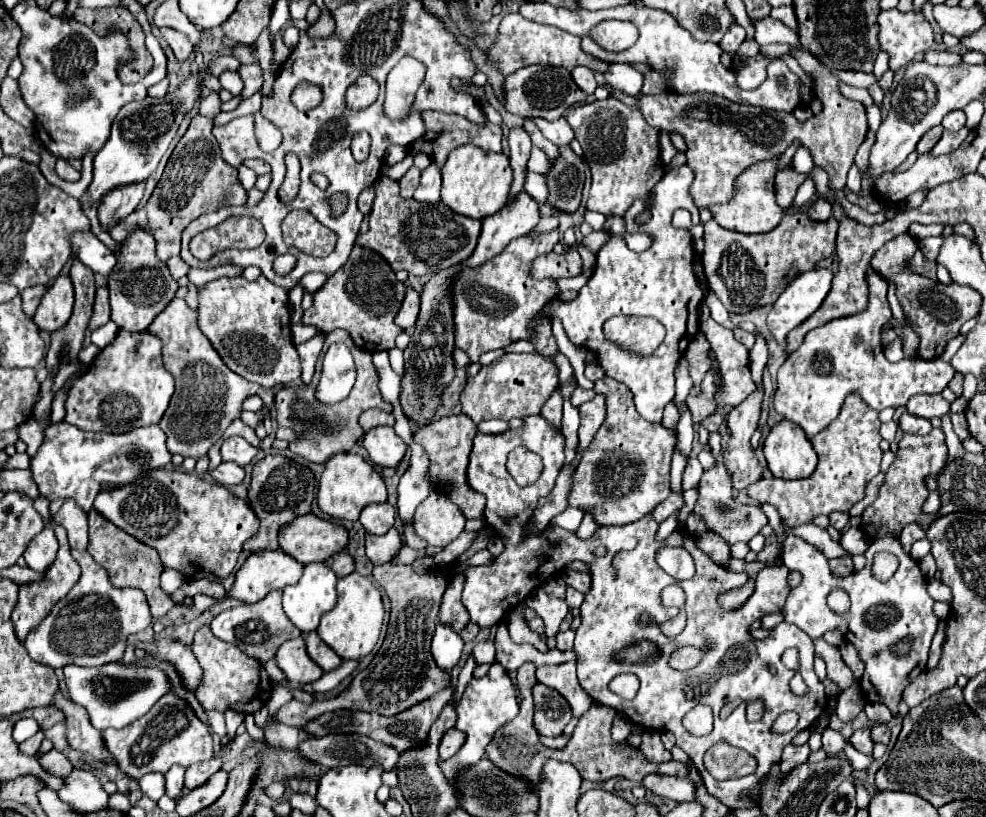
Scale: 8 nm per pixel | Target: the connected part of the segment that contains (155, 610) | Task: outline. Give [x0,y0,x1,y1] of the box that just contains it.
[87,509,175,619]

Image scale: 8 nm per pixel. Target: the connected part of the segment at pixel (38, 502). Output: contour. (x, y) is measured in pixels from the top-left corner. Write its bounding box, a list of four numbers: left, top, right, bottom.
[34,495,51,524]

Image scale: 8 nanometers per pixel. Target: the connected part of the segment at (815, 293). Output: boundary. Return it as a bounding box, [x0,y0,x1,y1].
[767,269,833,347]

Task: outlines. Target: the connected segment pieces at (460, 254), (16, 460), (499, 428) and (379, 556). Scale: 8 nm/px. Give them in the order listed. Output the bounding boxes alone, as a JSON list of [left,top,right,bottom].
[[357,177,481,275],[6,453,30,469],[477,419,508,434],[367,529,403,565]]

